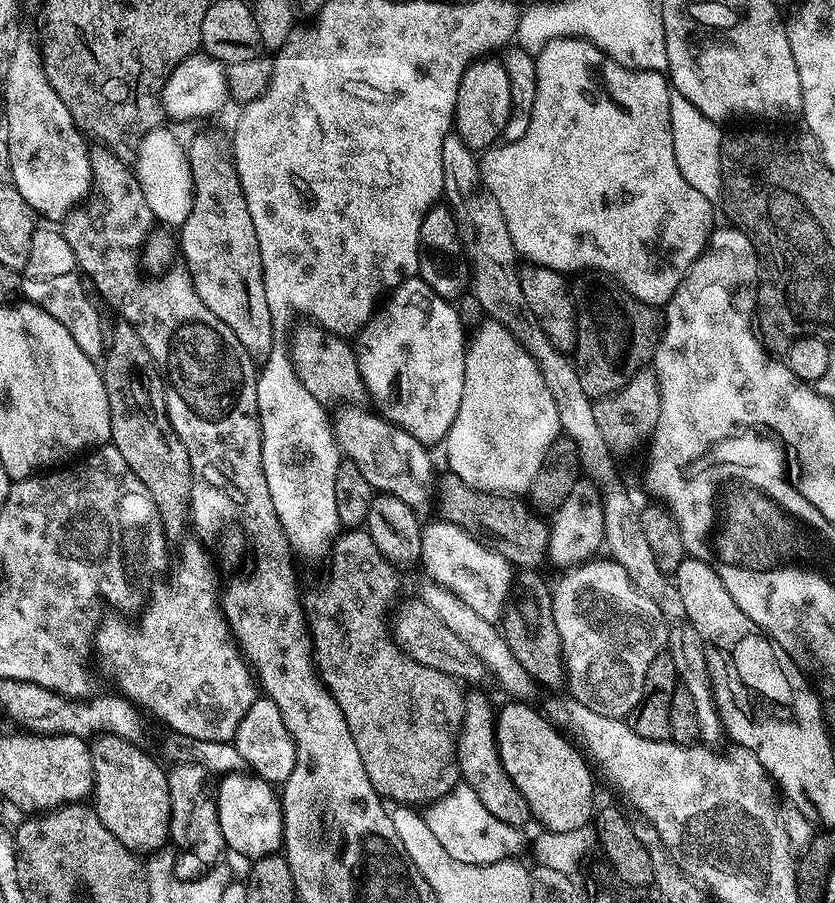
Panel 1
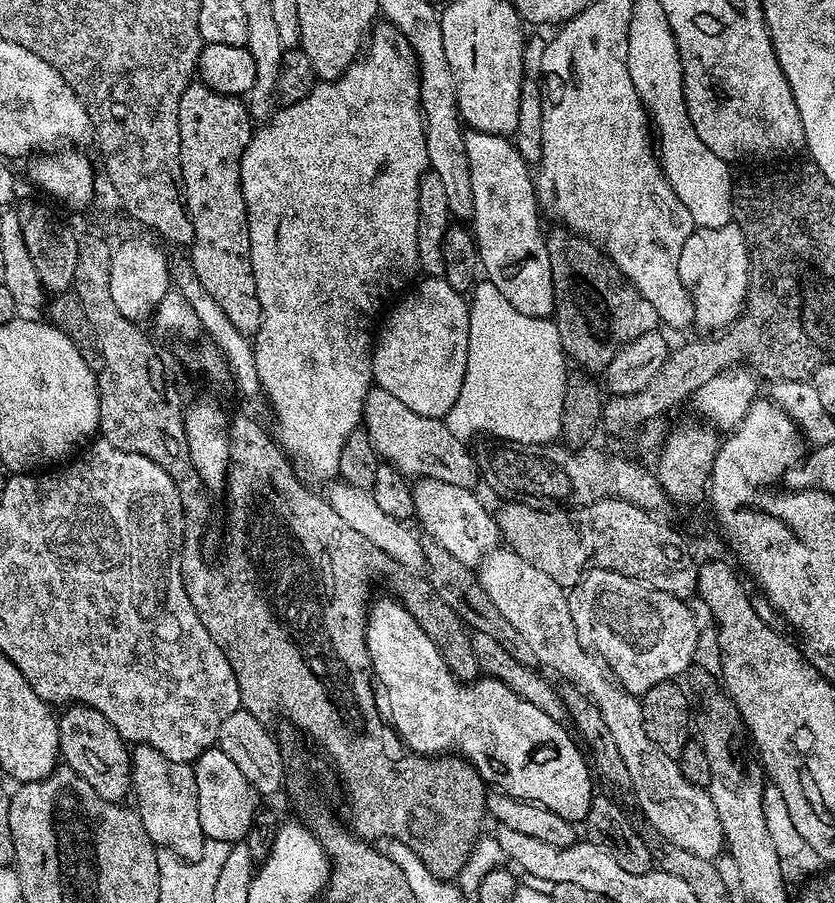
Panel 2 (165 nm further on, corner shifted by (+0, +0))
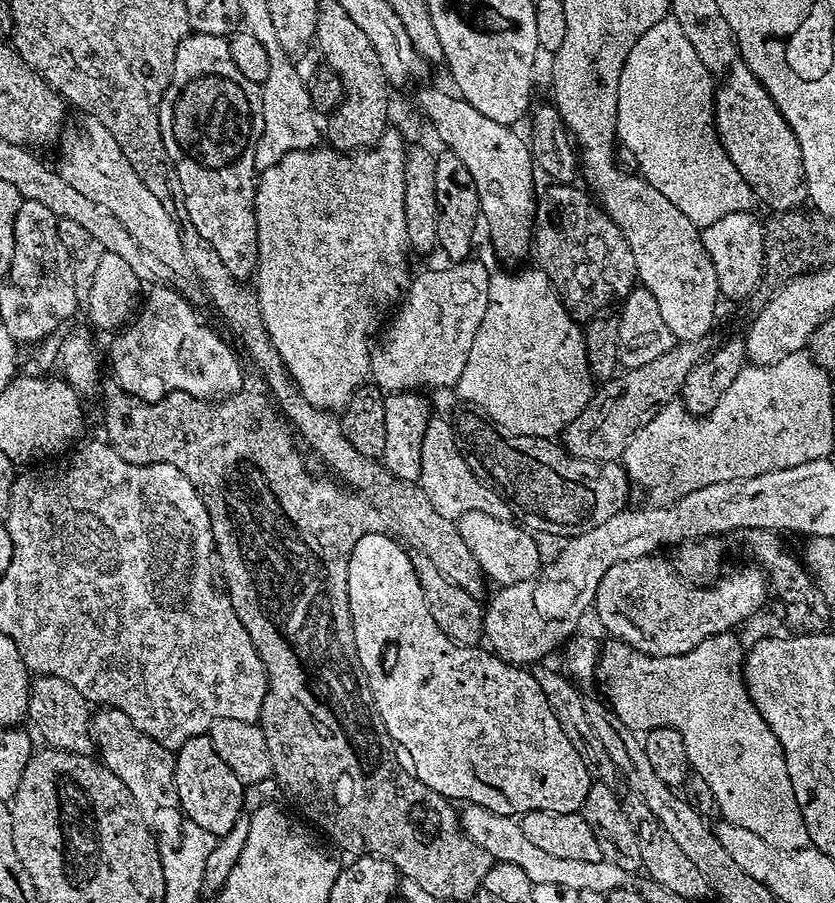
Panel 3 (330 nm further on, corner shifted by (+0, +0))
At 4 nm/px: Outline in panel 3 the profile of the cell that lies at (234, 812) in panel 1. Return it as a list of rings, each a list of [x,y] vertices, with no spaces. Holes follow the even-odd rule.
[[[205,734],[190,738],[184,745],[175,749],[176,765],[174,766],[174,786],[178,790],[180,811],[187,819],[198,822],[202,830],[210,830],[210,834],[222,837],[244,812],[245,784],[218,758],[218,750],[214,750],[211,735]]]

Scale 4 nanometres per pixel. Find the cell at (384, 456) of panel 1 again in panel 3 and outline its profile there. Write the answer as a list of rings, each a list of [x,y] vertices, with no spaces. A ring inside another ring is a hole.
[[[467,512],[460,517],[458,527],[462,542],[470,550],[478,562],[481,572],[493,585],[503,586],[505,584],[523,585],[533,579],[542,567],[540,552],[536,549],[533,533],[517,526],[508,520],[490,518],[488,514],[481,512]]]

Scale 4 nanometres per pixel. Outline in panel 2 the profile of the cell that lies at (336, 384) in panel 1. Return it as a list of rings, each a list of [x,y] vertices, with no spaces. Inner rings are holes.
[[[379,386],[369,388],[364,398],[363,431],[368,434],[368,441],[374,446],[377,456],[384,462],[410,460],[409,475],[414,478],[427,478],[450,482],[450,486],[462,486],[475,489],[476,479],[481,479],[482,472],[478,460],[468,453],[469,445],[450,434],[443,419],[435,420],[422,414],[414,414],[410,406],[404,405],[399,398],[394,398],[390,390]]]

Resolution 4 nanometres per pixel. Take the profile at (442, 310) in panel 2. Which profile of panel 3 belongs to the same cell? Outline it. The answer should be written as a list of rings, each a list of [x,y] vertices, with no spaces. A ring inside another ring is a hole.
[[[476,258],[452,262],[447,266],[449,268],[436,268],[433,272],[411,277],[402,303],[395,309],[394,315],[375,341],[370,380],[385,393],[428,390],[424,388],[451,389],[460,381],[462,370],[466,370],[466,358],[470,358],[474,338],[482,326],[482,318],[488,305],[489,269],[483,268]]]

